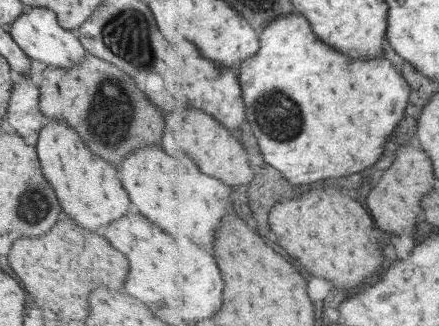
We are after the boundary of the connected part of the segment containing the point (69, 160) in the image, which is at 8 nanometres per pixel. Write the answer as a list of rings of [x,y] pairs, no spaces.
[[[49,119],[40,130],[37,141],[37,154],[41,160],[41,170],[47,182],[53,186],[61,208],[69,218],[73,218],[79,226],[87,230],[97,230],[101,226],[111,224],[127,214],[129,198],[117,172],[113,166],[105,164],[105,160],[93,156],[82,141],[82,137],[70,128],[67,122]]]

